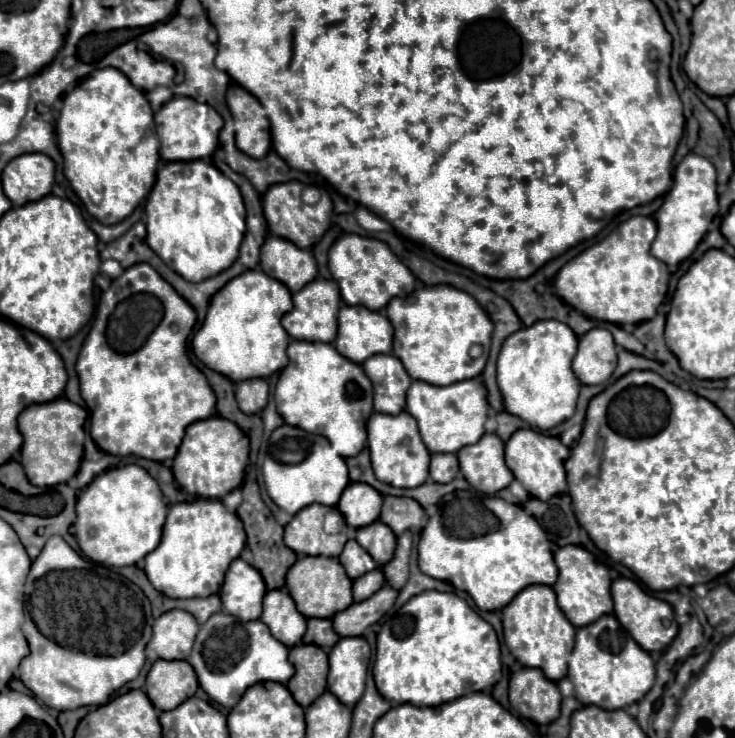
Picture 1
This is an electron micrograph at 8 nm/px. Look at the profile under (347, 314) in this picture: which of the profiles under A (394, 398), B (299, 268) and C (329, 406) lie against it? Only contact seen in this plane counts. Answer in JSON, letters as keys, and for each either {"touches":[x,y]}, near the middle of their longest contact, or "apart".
{"A":{"touches":[374,354]},"B":"apart","C":{"touches":[344,356]}}

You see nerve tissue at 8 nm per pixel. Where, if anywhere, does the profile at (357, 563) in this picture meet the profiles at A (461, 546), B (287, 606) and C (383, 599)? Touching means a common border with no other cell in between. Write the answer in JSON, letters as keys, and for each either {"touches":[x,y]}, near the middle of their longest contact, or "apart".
{"A":"apart","B":"apart","C":"apart"}

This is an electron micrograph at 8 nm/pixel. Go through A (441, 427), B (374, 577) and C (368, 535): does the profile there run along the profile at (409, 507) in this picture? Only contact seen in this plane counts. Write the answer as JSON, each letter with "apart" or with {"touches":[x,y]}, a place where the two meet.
{"A":"apart","B":"apart","C":{"touches":[388,525]}}

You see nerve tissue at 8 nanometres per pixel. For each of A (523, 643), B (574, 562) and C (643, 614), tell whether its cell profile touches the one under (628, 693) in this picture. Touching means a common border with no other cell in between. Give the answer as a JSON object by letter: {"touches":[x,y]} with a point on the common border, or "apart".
{"A":{"touches":[570,653]},"B":{"touches":[596,619]},"C":{"touches":[631,635]}}

